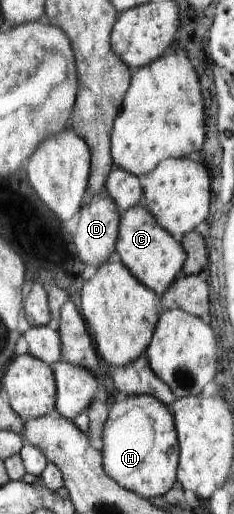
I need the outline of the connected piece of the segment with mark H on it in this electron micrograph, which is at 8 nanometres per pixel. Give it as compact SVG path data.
M148 395L121 396L110 405L102 432L104 471L122 487L140 497L162 497L177 483L179 445L173 414L168 406Z

